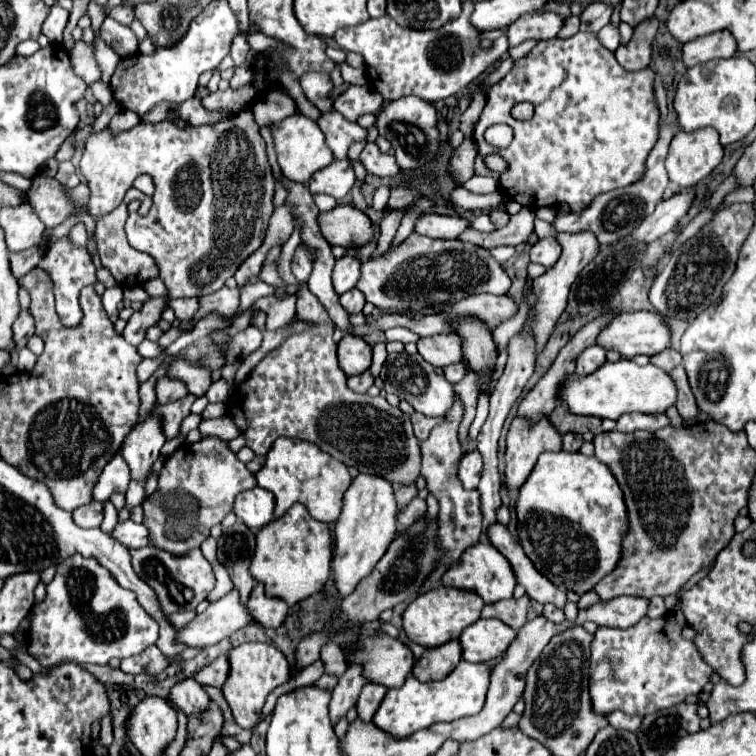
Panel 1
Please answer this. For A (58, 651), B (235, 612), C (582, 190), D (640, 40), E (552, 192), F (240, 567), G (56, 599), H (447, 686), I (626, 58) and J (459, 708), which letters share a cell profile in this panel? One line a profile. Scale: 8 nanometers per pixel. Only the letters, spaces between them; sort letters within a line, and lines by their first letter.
A G
B
C E
D I
F
H J

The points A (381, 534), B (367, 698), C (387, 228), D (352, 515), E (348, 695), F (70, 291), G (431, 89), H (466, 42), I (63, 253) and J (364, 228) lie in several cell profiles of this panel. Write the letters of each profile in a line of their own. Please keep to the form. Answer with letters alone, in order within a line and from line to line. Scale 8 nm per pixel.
A D
B
C
E
F I
G H
J

